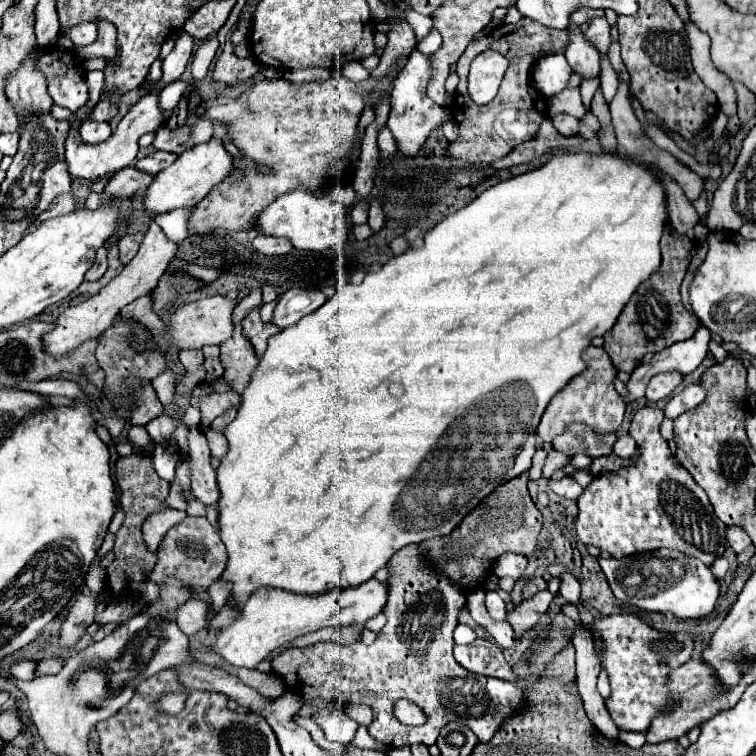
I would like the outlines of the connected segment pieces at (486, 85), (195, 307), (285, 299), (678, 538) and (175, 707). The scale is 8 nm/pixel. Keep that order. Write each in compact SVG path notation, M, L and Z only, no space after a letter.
M483 51L471 63L469 95L477 105L487 105L497 95L509 61L497 51Z
M223 295L205 297L193 303L185 303L177 309L173 309L171 319L167 323L167 347L177 349L201 349L205 345L221 345L227 339L233 337L235 325L233 325L233 309L237 307L237 299L231 301Z
M289 289L287 293L281 295L271 323L281 329L291 327L301 317L319 309L325 301L327 297L319 289Z
M643 407L635 413L629 433L639 443L639 457L633 465L597 475L583 489L577 499L577 537L585 545L595 545L613 557L667 547L689 553L689 557L697 557L711 567L713 561L725 553L727 527L713 513L707 495L675 459L667 441L661 437L661 419L663 411L657 407Z
M167 693L167 695L163 695L161 699L159 699L159 707L161 707L161 711L165 711L165 713L169 713L169 715L177 715L179 711L181 711L181 707L183 707L183 703L185 703L185 693Z

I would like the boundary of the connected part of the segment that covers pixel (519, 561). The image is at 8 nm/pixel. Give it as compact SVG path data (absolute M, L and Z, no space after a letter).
M507 553L501 557L495 565L495 575L497 577L513 577L519 579L527 567L527 557L517 555L517 553Z

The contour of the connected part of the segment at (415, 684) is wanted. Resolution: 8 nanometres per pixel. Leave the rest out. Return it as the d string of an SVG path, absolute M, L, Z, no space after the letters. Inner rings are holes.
M407 545L399 553L395 553L389 561L389 599L383 609L387 623L377 633L377 639L371 645L365 645L361 641L351 645L341 643L315 643L301 649L287 649L279 657L273 659L273 671L279 673L285 679L285 685L289 691L303 695L303 697L325 697L335 699L337 703L365 703L373 709L373 723L369 725L369 733L375 741L385 743L387 747L401 747L401 745L413 745L413 743L425 743L427 747L437 741L439 729L451 721L457 719L463 721L481 743L487 743L501 725L513 717L513 713L519 713L527 705L527 697L523 695L521 687L515 683L505 683L499 679L473 675L467 669L463 669L451 651L453 643L453 629L457 627L459 611L465 605L465 595L453 587L453 581L439 575L431 565L421 559L425 557L425 551L421 545ZM409 699L417 707L423 709L427 723L423 727L405 727L397 721L393 715L395 701Z

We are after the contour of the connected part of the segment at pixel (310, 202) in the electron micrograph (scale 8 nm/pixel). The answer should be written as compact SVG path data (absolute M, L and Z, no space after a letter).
M347 185L345 191L331 191L327 197L315 197L313 193L305 193L301 189L293 193L285 193L277 197L271 205L267 205L261 215L255 219L257 233L265 237L285 237L293 243L295 249L305 251L325 251L335 245L343 245L349 237L349 225L347 225L347 209L355 199L355 191L351 185Z

